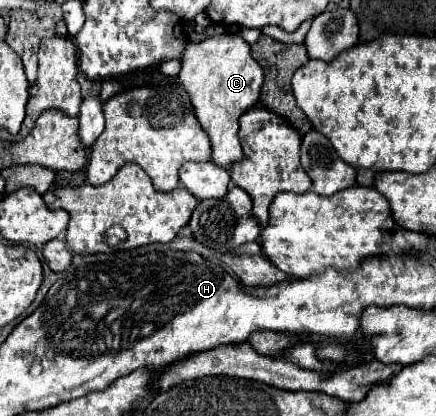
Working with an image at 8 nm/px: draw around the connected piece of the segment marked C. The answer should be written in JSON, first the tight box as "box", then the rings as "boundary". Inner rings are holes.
{"box":[178,34,264,168],"boundary":[[[222,34],[202,42],[188,42],[178,80],[186,88],[194,114],[210,138],[212,162],[220,168],[228,168],[244,160],[238,140],[238,120],[256,104],[264,80],[264,70],[252,58],[248,42],[238,34]]]}

